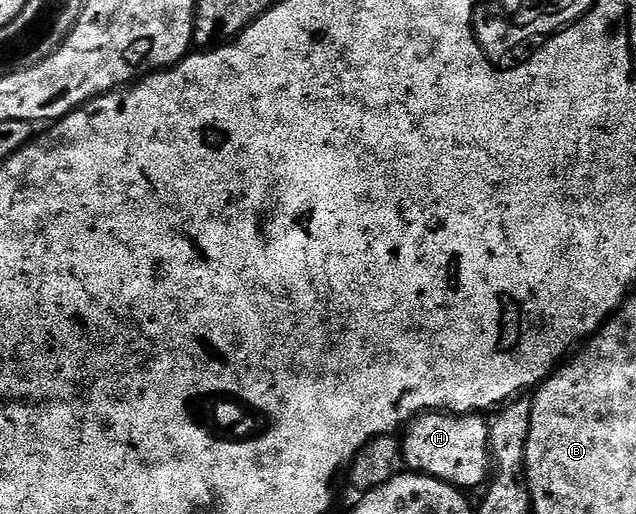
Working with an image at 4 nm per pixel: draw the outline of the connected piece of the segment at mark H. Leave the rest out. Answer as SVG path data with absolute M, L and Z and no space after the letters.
M420 413L401 433L404 466L449 483L456 489L472 491L479 484L482 486L493 469L491 446L487 443L487 423L488 418L477 413Z

